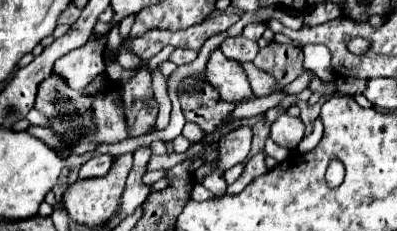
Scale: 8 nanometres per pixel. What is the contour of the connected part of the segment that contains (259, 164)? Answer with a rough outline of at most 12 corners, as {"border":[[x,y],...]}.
{"border":[[265,151],[253,155],[243,175],[227,187],[229,195],[241,193],[255,177],[267,173]]}

